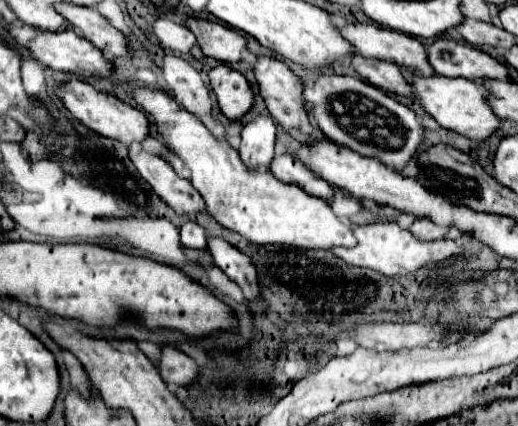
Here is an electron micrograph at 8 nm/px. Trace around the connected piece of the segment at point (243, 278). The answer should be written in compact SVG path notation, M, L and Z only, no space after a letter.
M209 238L209 252L215 264L243 290L247 300L253 302L261 298L257 270L243 252L239 252L237 248L233 248L229 242L221 238Z

